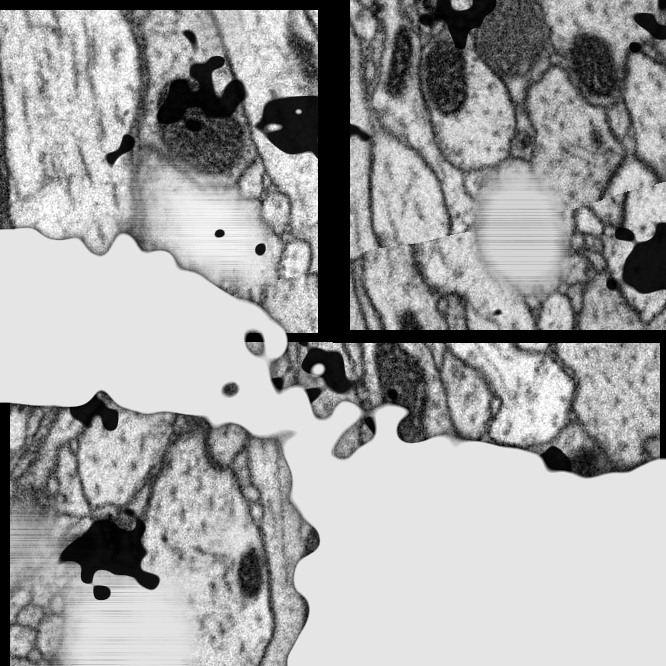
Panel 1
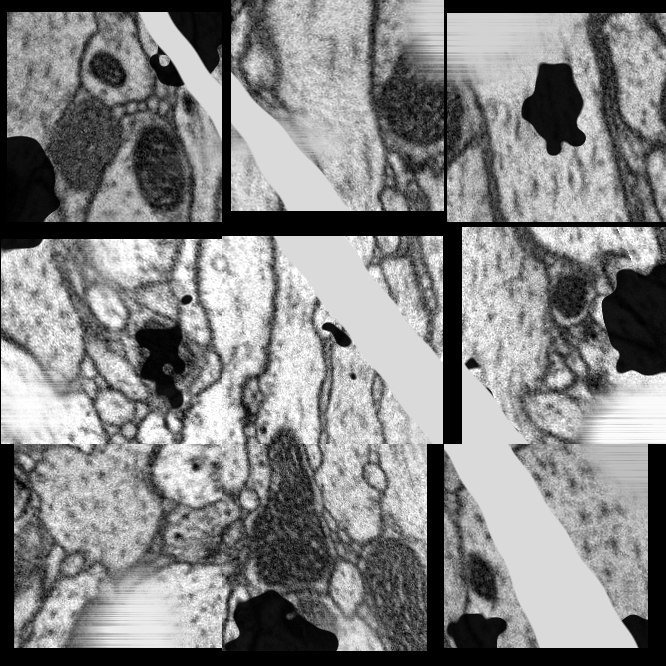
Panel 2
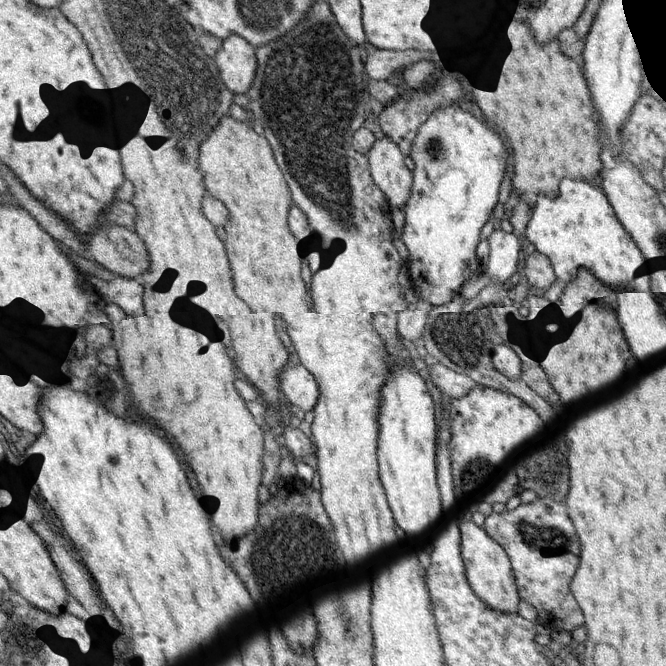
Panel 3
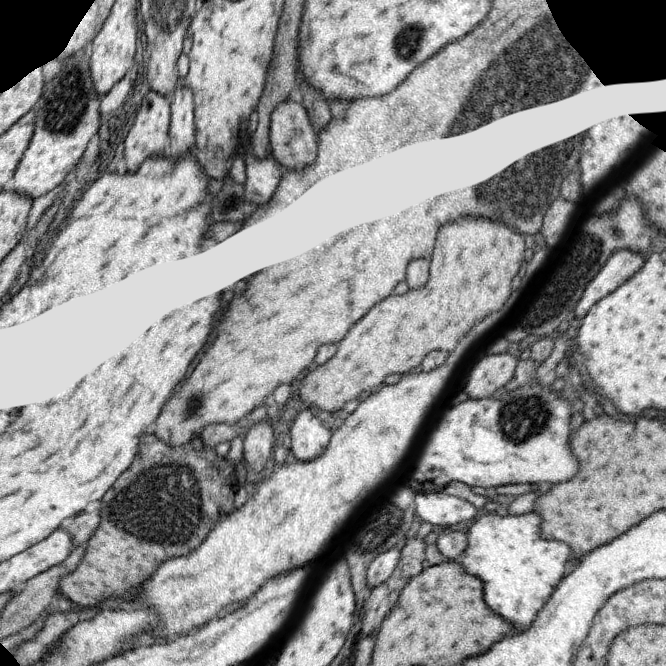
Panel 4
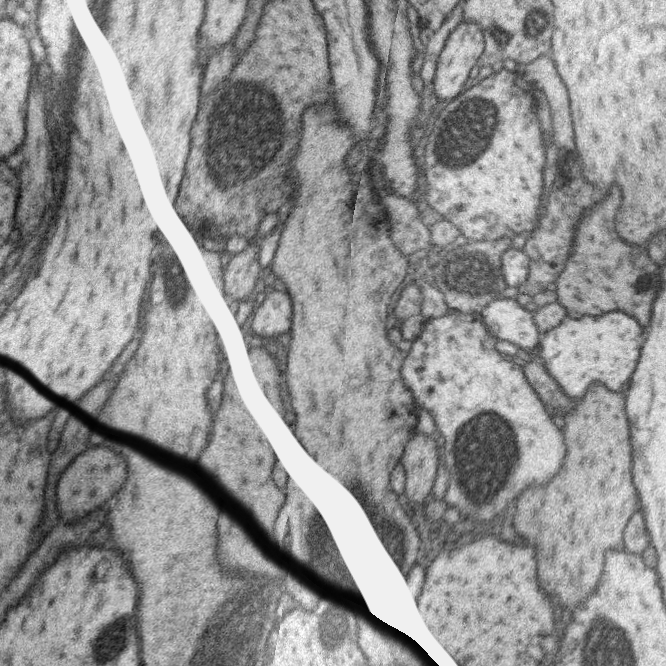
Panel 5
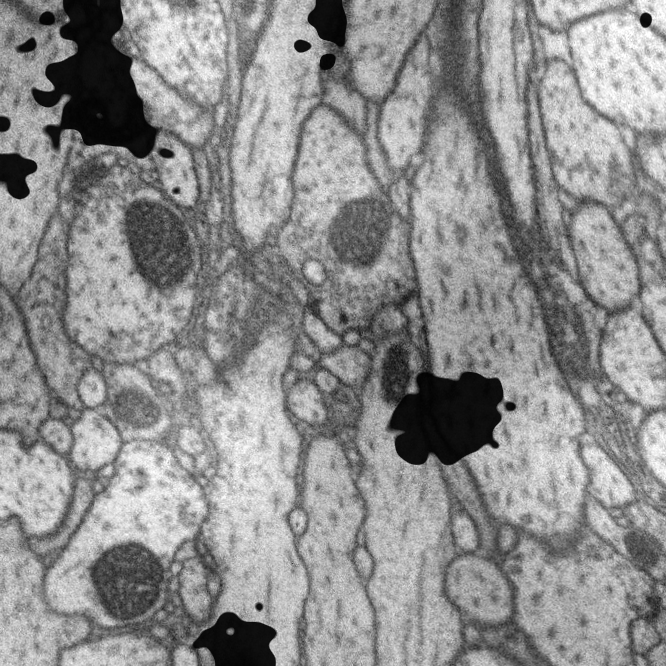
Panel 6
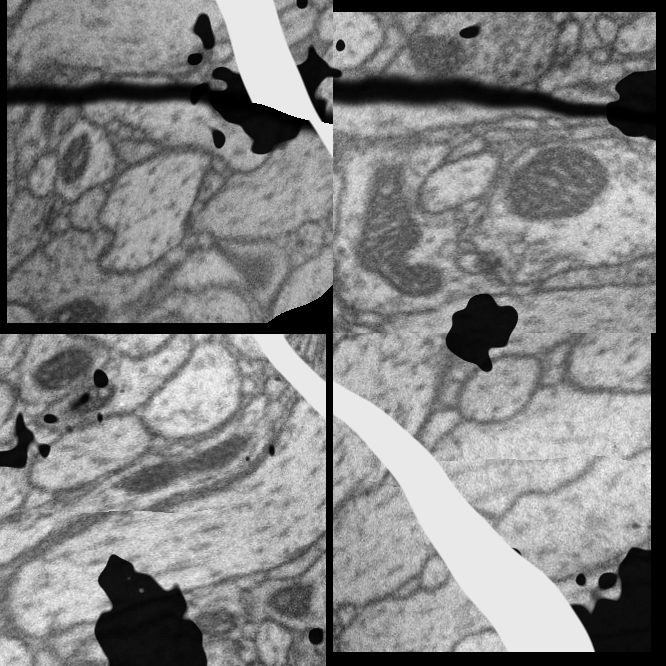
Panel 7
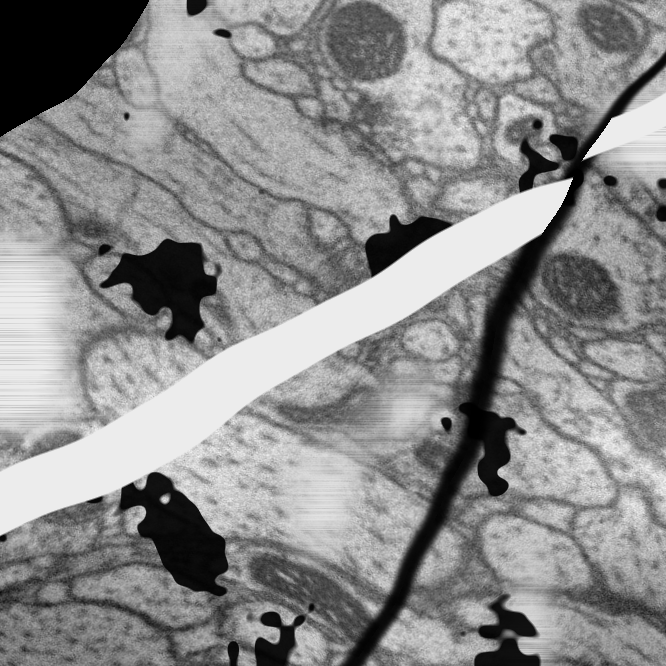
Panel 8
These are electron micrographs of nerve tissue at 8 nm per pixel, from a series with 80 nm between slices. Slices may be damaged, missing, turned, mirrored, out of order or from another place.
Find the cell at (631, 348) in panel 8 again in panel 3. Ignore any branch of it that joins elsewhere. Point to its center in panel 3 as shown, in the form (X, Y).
(489, 572)

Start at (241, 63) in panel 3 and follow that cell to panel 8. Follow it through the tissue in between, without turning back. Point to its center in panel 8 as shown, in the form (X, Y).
(139, 84)

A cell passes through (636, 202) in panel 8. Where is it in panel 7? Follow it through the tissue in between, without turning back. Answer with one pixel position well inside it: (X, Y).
(21, 235)

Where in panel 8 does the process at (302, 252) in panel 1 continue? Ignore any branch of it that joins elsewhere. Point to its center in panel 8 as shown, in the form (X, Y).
(431, 339)

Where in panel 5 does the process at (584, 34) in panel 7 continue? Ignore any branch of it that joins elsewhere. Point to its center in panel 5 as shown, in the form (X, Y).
(241, 273)

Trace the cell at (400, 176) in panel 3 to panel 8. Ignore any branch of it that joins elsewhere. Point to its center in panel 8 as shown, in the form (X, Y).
(280, 76)

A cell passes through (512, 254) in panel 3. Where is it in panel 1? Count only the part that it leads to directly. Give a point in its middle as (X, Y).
(557, 321)

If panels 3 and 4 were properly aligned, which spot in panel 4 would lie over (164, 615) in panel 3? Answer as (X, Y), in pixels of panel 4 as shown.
(51, 424)

